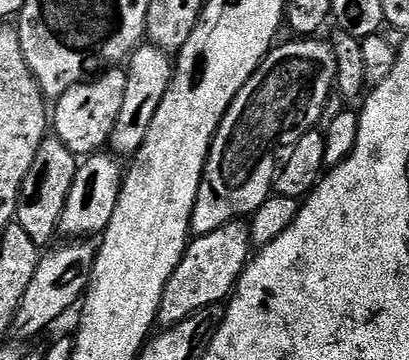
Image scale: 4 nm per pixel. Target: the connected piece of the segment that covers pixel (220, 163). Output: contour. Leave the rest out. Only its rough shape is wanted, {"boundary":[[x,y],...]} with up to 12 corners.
{"boundary":[[281,41],[230,104],[193,235],[253,215],[281,147],[321,125],[327,41]]}

